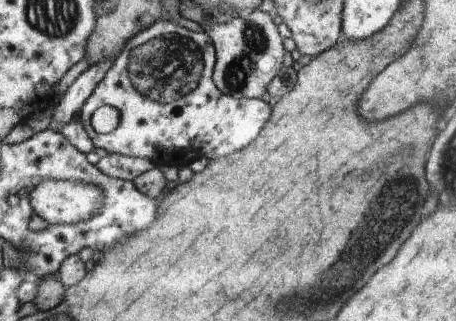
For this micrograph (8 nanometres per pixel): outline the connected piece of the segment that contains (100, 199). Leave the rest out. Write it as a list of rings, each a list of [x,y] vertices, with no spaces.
[[[77,179],[45,181],[29,194],[34,212],[51,225],[82,223],[100,213],[104,206],[104,190],[94,182]]]

